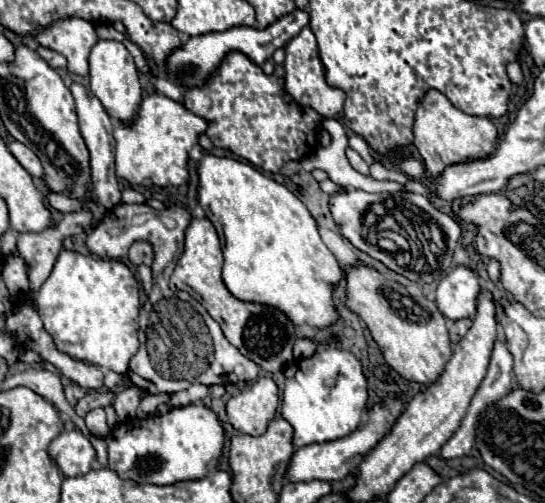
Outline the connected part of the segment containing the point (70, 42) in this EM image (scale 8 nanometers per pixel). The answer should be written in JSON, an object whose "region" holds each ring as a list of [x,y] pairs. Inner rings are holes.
{"region":[[[57,18],[53,24],[41,28],[37,34],[31,34],[37,46],[51,48],[67,58],[67,70],[77,76],[89,72],[87,56],[91,46],[97,42],[97,34],[91,22],[81,18]]]}

